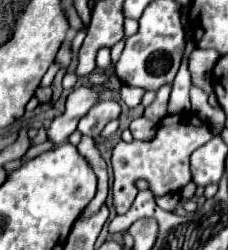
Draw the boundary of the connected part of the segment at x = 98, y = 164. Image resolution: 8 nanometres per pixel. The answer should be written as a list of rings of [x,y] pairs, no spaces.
[[[82,135],[80,143],[78,143],[78,151],[90,161],[90,165],[92,165],[96,177],[98,177],[98,193],[96,193],[96,199],[82,213],[82,217],[86,217],[86,213],[92,213],[94,209],[98,209],[100,203],[106,201],[106,195],[108,195],[108,171],[106,171],[106,163],[104,163],[104,159],[102,159],[102,155],[100,155],[100,151],[98,151],[98,147],[96,147],[96,143],[94,143],[92,137]]]

